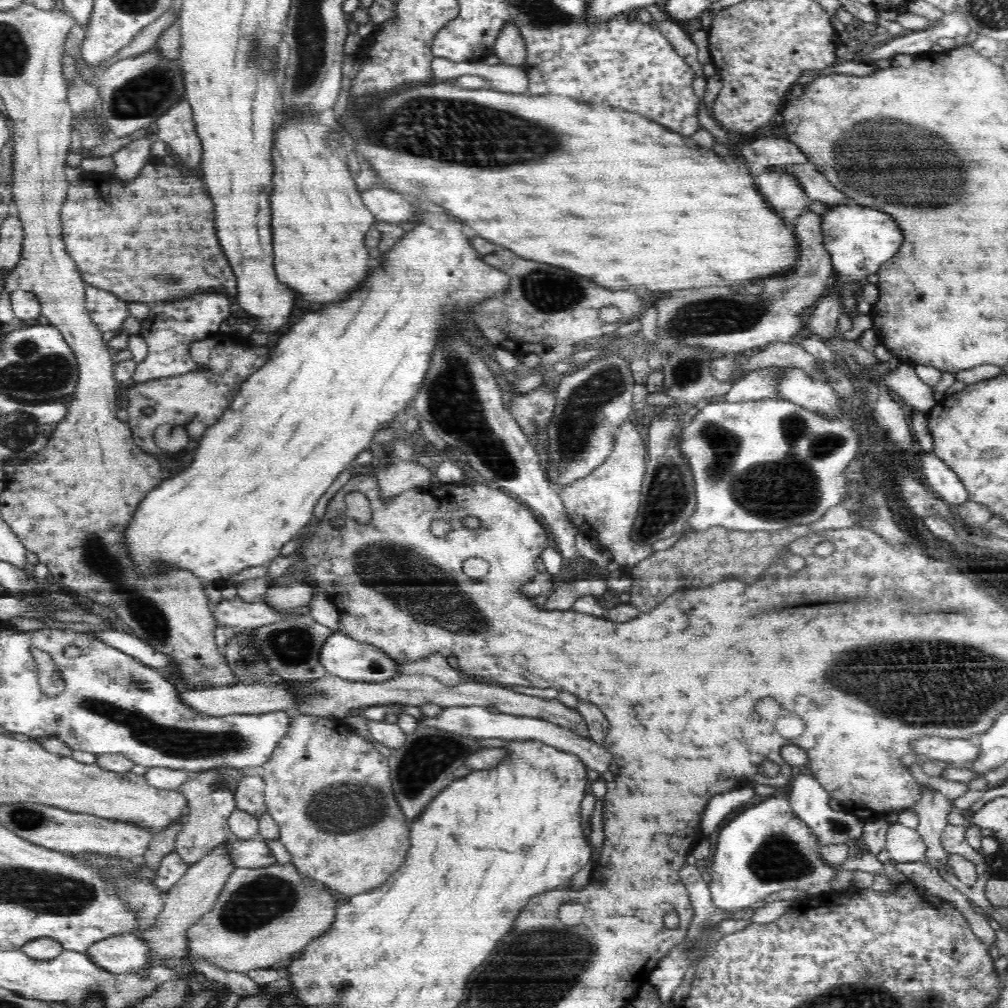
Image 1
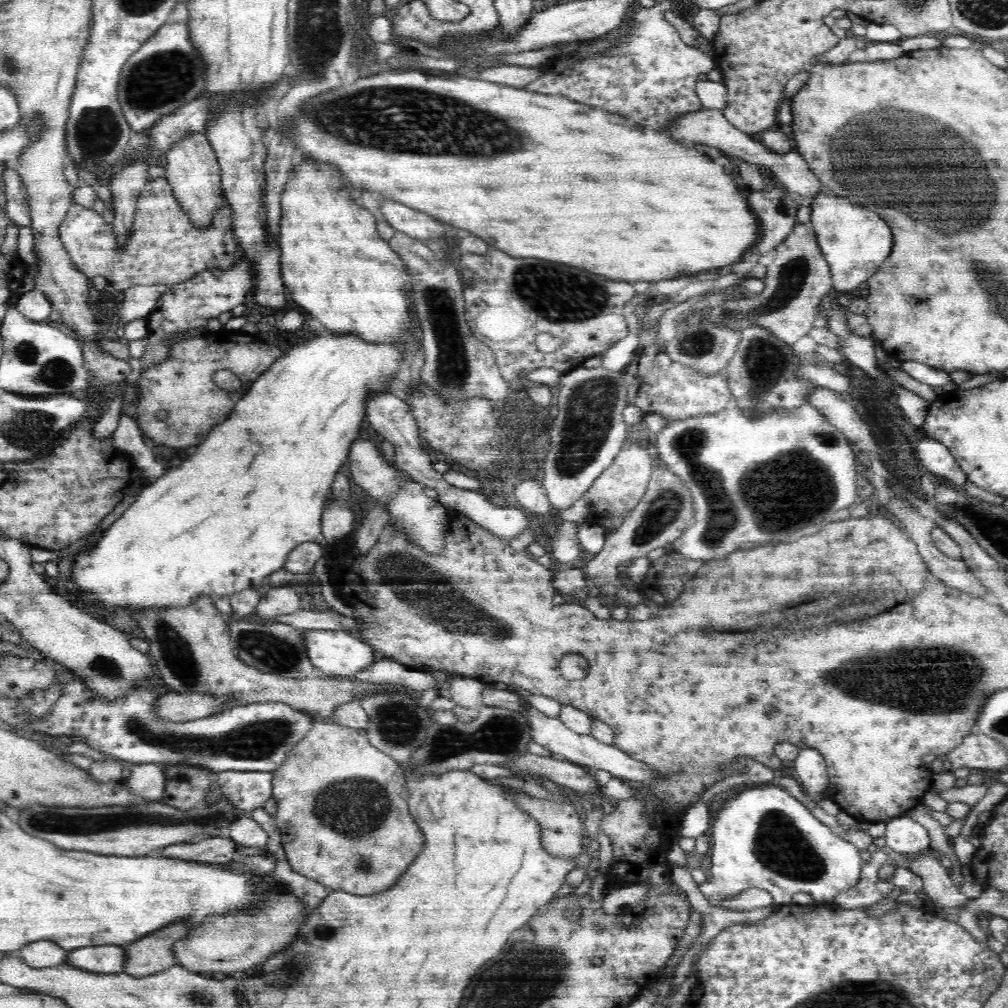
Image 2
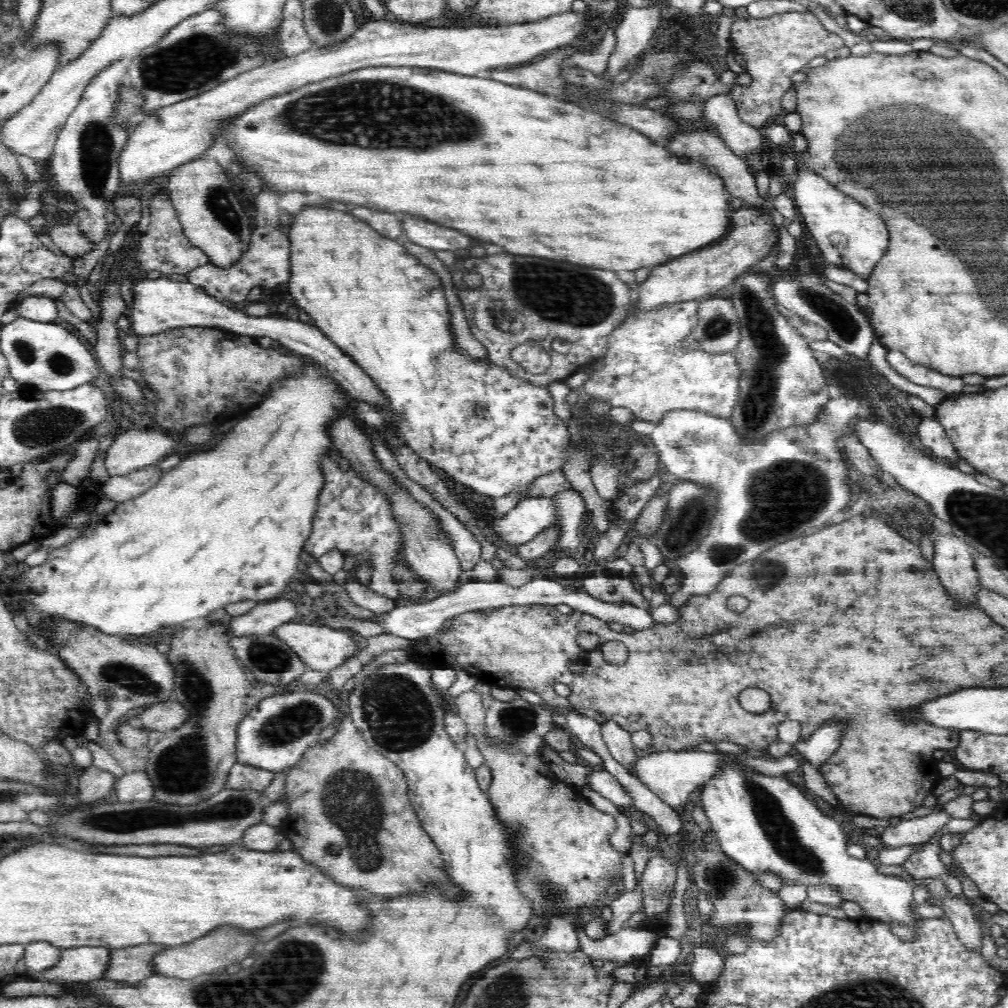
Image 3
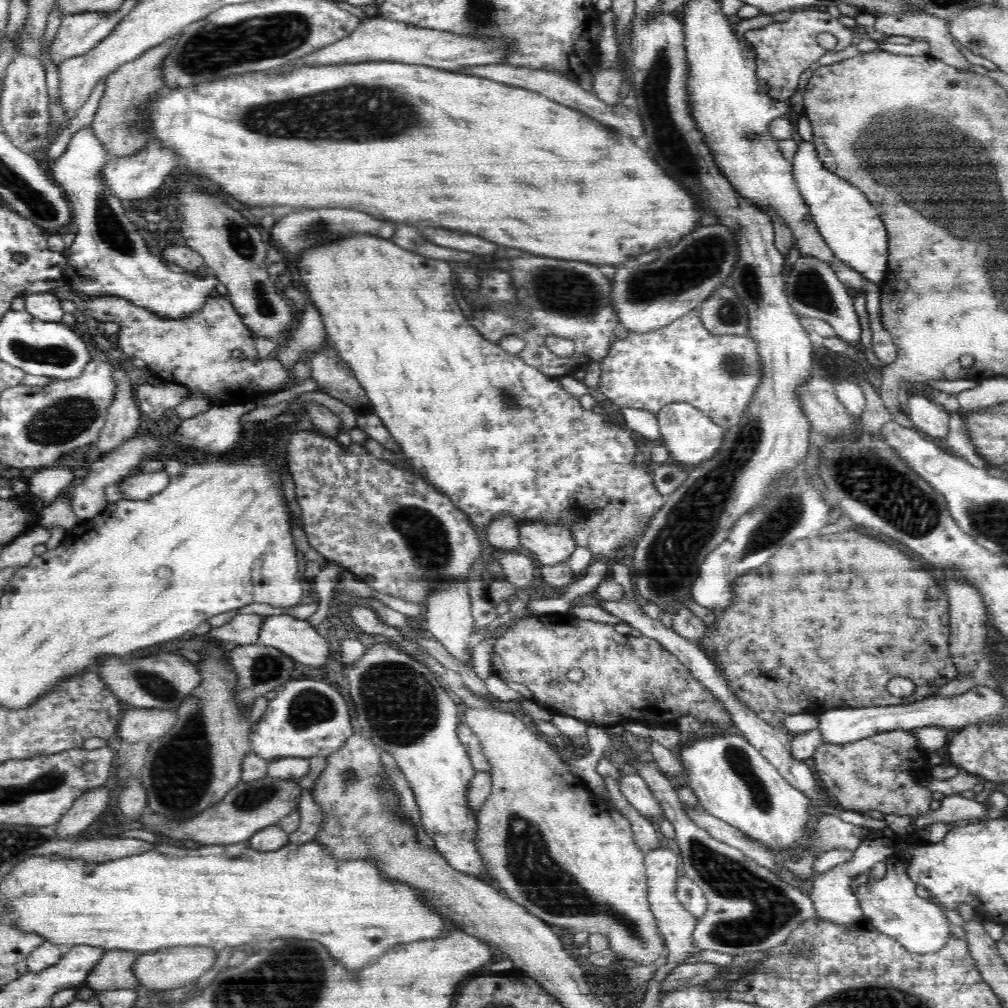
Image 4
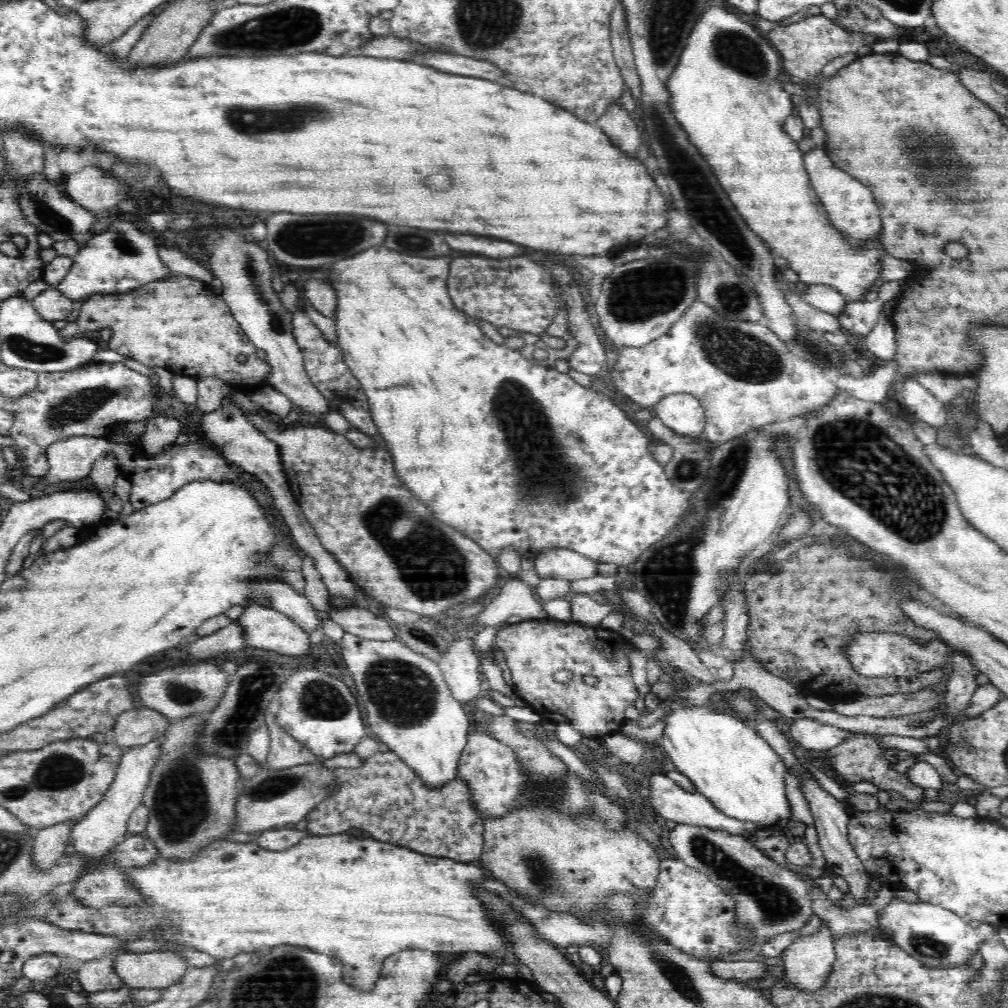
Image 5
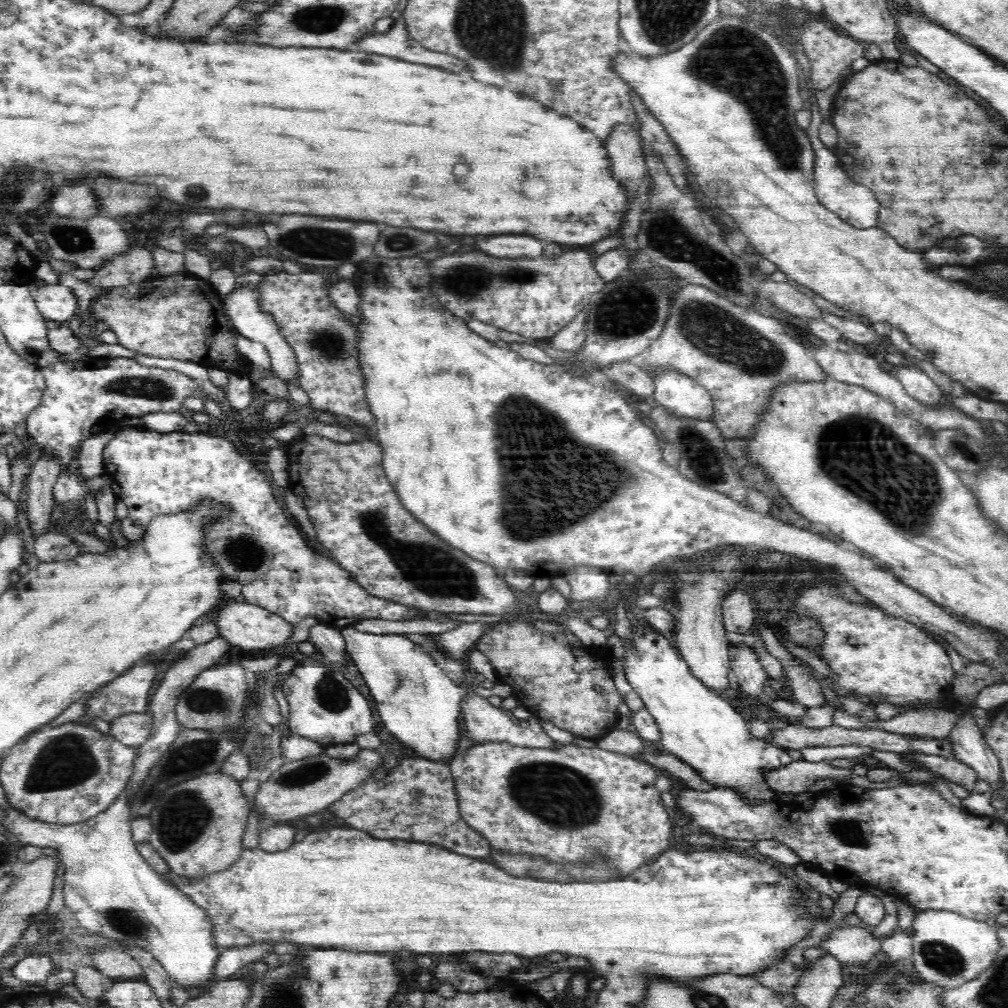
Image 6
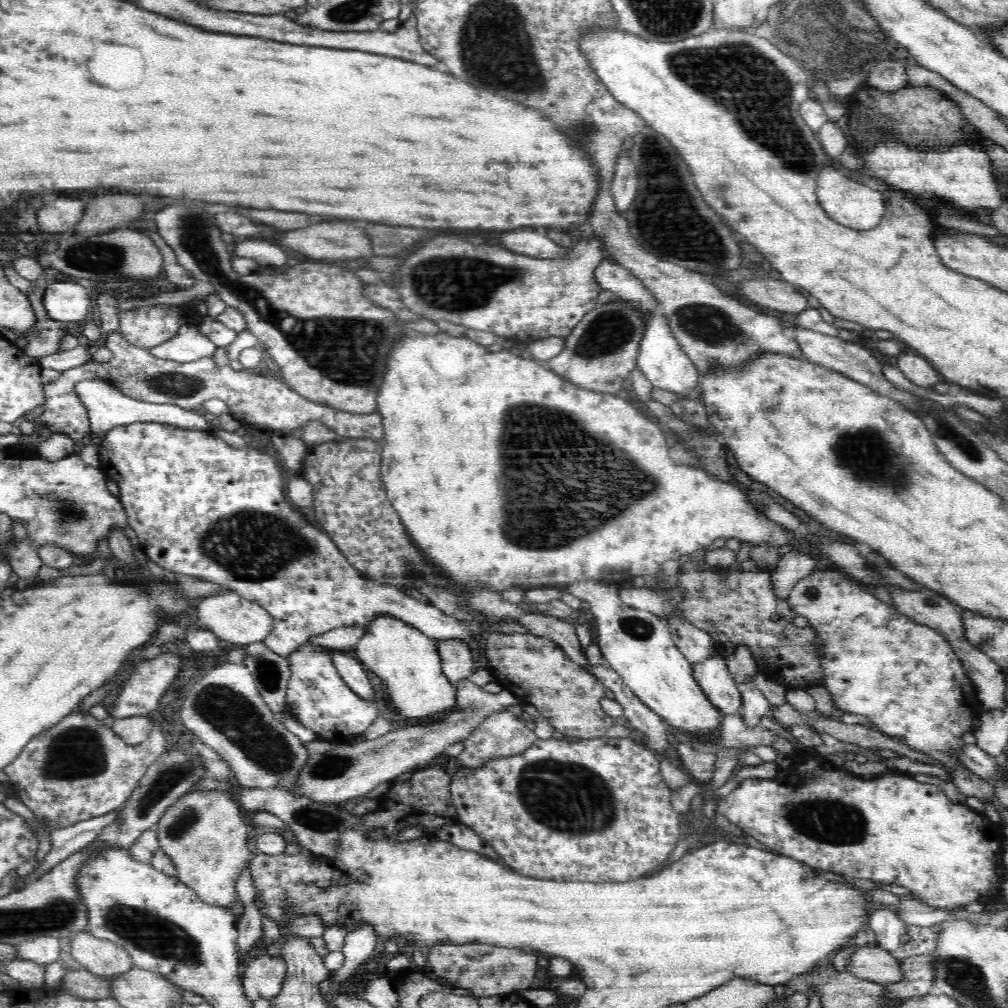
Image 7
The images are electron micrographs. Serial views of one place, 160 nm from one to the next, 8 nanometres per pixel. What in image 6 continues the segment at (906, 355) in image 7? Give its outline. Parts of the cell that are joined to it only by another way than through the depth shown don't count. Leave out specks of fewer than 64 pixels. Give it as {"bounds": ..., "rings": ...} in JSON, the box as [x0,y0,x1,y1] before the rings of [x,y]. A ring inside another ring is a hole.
{"bounds":[894,365,942,408],"rings":[[[914,365],[899,366],[894,370],[894,375],[911,398],[931,406],[931,408],[938,406],[942,401],[942,390],[936,386],[936,382],[926,372],[922,372],[918,367]]]}

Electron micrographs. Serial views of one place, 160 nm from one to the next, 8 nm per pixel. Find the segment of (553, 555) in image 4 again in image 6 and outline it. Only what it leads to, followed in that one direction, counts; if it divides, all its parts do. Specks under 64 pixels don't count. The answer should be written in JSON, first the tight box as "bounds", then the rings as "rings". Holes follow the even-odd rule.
{"bounds":[558,566,610,602],"rings":[[[594,566],[566,567],[559,572],[558,577],[564,577],[571,586],[572,600],[579,602],[590,602],[596,598],[601,601],[606,600],[608,590],[610,590],[610,580],[608,573],[603,572]]]}

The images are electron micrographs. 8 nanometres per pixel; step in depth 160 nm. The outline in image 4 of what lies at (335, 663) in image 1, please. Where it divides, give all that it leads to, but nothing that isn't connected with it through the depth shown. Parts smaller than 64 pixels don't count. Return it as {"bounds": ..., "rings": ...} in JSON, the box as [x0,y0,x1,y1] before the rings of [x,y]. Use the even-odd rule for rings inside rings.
{"bounds":[258,614,330,667],"rings":[[[270,614],[258,643],[273,646],[303,665],[319,667],[329,661],[330,643],[308,621],[284,614]]]}

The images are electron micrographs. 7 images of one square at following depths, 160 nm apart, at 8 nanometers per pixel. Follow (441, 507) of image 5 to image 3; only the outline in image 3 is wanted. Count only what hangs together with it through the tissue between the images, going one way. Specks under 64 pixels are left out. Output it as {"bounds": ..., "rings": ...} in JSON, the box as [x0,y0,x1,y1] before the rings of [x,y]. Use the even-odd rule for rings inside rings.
{"bounds":[288,208,571,502],"rings":[[[306,208],[302,210],[296,220],[294,226],[288,234],[290,238],[290,264],[292,264],[292,278],[288,284],[288,290],[298,308],[305,310],[310,318],[314,320],[314,324],[332,341],[338,348],[341,348],[360,368],[370,376],[370,379],[378,385],[378,389],[382,391],[388,405],[390,405],[389,424],[393,424],[396,436],[402,438],[406,442],[405,447],[409,447],[414,453],[418,454],[434,466],[441,470],[446,478],[451,481],[458,482],[460,486],[464,486],[469,492],[486,496],[486,498],[502,498],[510,492],[519,492],[519,502],[530,499],[530,495],[526,493],[526,488],[540,476],[546,476],[550,472],[562,471],[562,462],[566,462],[568,458],[568,450],[570,450],[571,436],[568,436],[568,420],[562,420],[554,414],[554,398],[552,398],[548,388],[544,386],[534,386],[530,382],[520,381],[514,376],[507,373],[502,366],[496,365],[488,359],[472,359],[468,353],[458,351],[454,348],[454,333],[452,333],[452,323],[450,323],[450,311],[448,311],[448,301],[446,301],[446,291],[442,287],[442,279],[432,272],[428,266],[420,264],[420,260],[416,256],[408,253],[400,242],[382,238],[379,232],[374,228],[370,228],[366,222],[356,220],[344,212],[336,212],[336,210],[324,210],[324,208]]]}

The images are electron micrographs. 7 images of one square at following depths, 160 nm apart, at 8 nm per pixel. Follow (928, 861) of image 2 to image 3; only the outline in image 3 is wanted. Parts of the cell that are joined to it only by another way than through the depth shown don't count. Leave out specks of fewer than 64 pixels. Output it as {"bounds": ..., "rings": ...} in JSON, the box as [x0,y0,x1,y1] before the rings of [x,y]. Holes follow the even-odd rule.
{"bounds":[941,897,982,952],"rings":[[[941,897],[944,917],[952,923],[960,942],[972,952],[982,950],[982,931],[979,922],[975,920],[972,907],[965,899]]]}

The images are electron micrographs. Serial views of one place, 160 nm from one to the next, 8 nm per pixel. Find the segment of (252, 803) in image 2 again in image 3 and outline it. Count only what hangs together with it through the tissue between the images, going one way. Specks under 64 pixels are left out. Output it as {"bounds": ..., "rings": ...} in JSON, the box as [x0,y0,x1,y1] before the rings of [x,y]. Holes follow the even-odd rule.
{"bounds":[226,763,275,791],"rings":[[[236,763],[230,768],[226,789],[263,791],[269,782],[275,777],[275,773],[256,766]]]}

